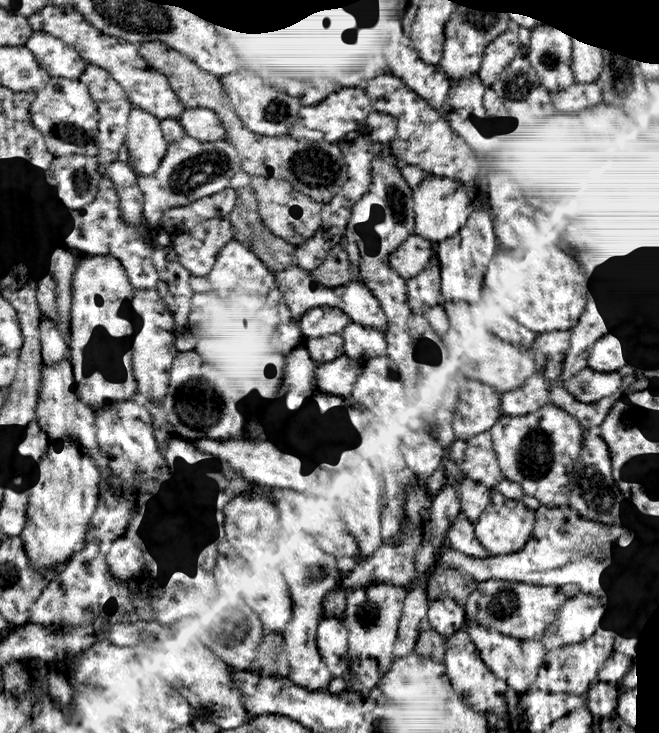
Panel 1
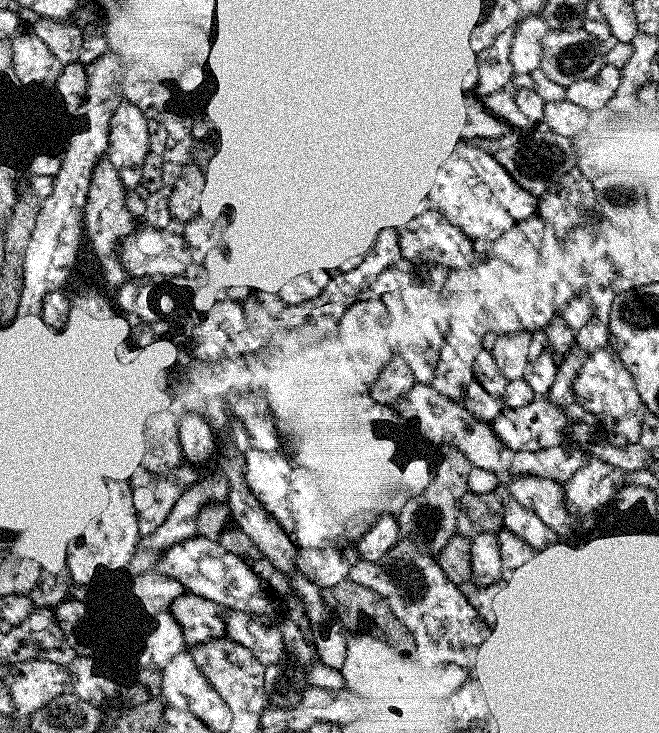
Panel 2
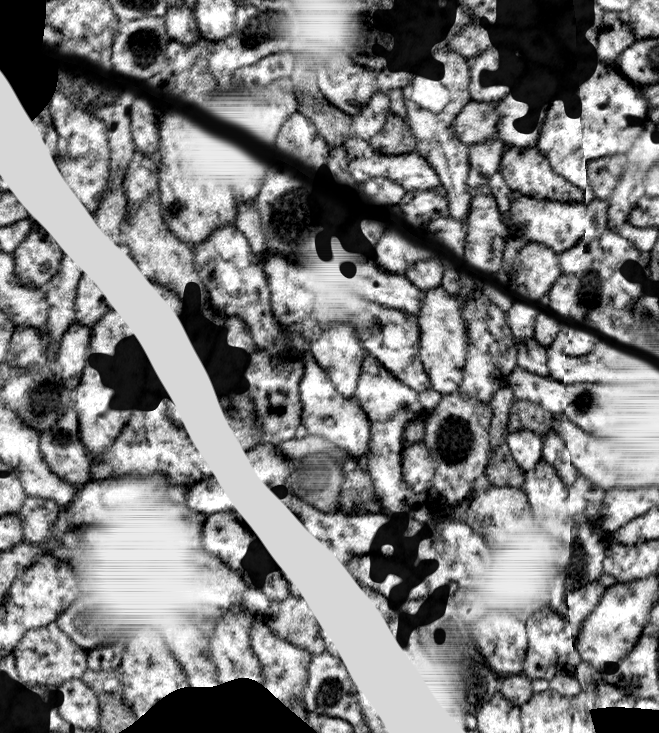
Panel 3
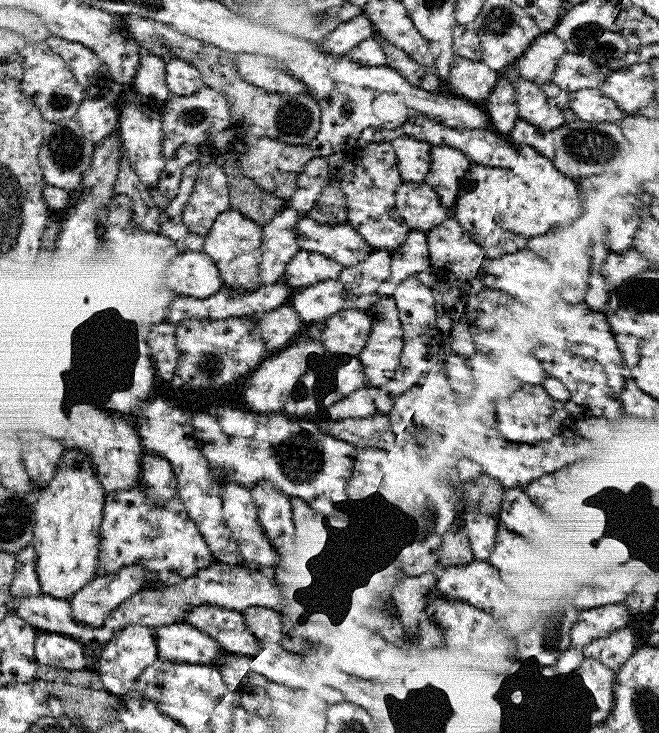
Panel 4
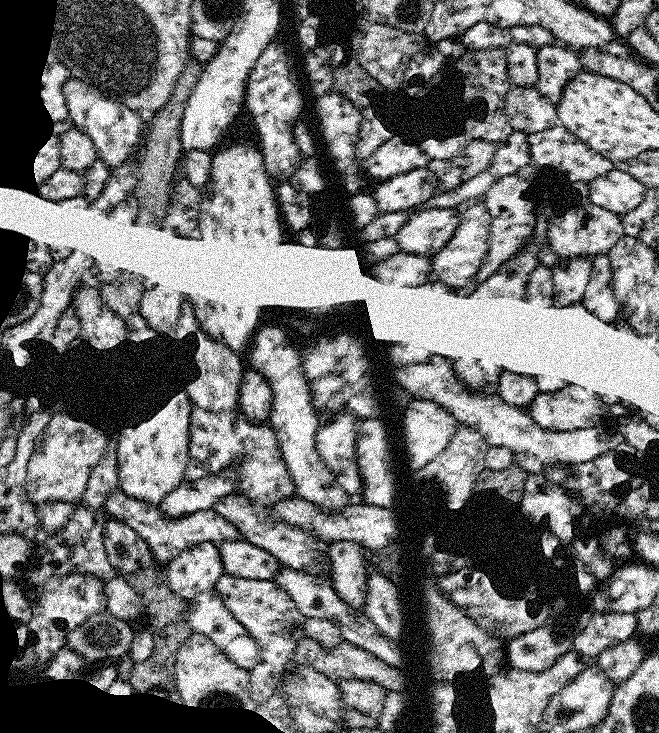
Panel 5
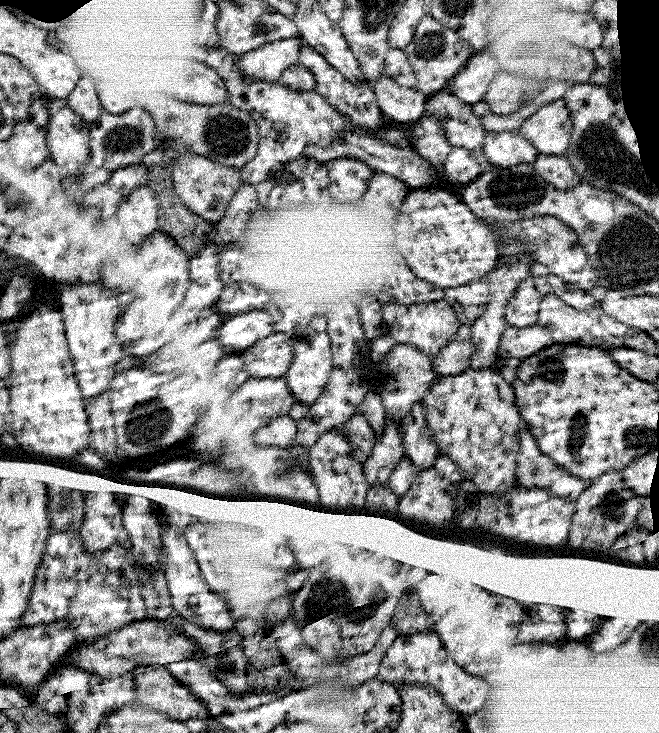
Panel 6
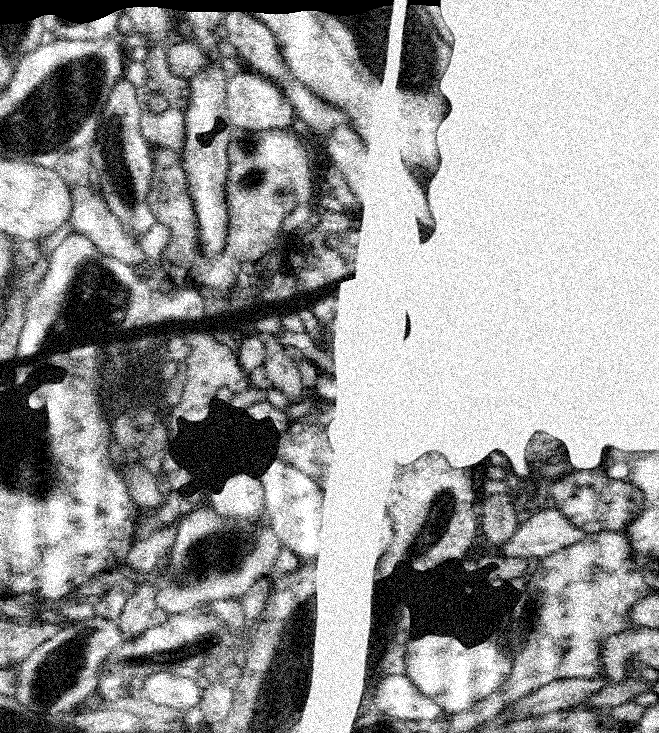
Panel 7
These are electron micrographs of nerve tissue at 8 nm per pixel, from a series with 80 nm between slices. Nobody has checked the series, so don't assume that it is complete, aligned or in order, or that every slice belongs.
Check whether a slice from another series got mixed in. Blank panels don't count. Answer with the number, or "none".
7

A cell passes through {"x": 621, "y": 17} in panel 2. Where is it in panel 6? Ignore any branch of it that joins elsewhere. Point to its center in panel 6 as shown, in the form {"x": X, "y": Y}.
{"x": 581, "y": 28}

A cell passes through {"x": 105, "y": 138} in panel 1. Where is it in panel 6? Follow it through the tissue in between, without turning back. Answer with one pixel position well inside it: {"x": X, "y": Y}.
{"x": 26, "y": 93}

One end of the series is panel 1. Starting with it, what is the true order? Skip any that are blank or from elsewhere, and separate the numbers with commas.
1, 3, 6, 4, 5, 2

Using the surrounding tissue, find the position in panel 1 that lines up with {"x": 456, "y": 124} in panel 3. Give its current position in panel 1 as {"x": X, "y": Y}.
{"x": 395, "y": 258}

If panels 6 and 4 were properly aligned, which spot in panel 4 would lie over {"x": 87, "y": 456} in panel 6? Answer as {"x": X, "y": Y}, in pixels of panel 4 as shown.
{"x": 153, "y": 390}

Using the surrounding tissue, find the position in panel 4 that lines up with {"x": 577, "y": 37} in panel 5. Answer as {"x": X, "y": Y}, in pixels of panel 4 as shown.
{"x": 457, "y": 128}

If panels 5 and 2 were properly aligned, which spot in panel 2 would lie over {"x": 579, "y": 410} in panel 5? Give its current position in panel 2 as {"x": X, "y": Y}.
{"x": 547, "y": 430}

